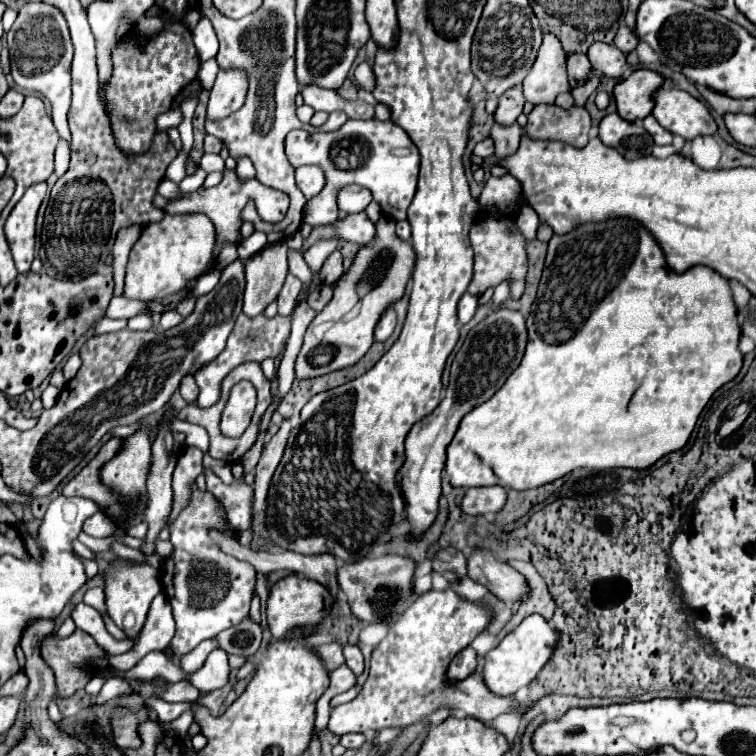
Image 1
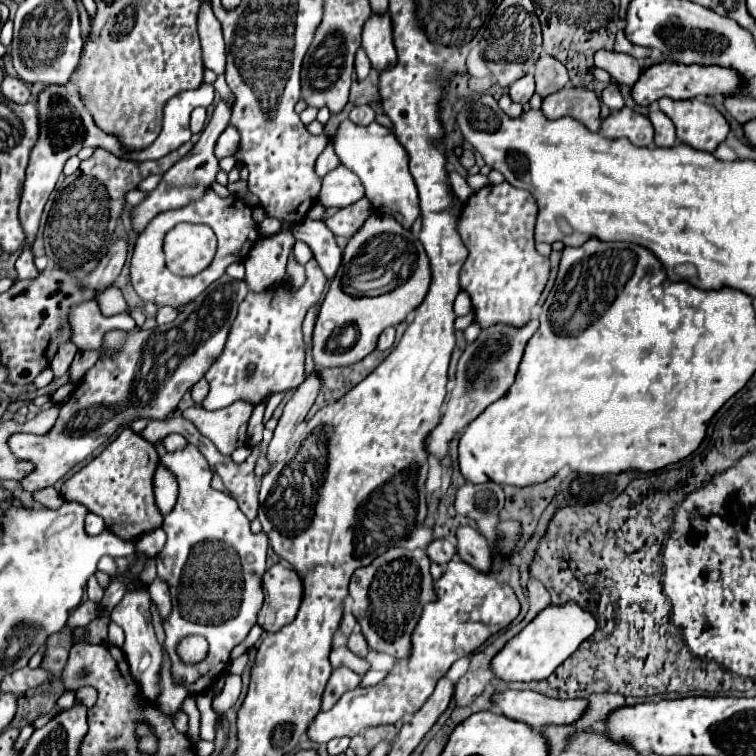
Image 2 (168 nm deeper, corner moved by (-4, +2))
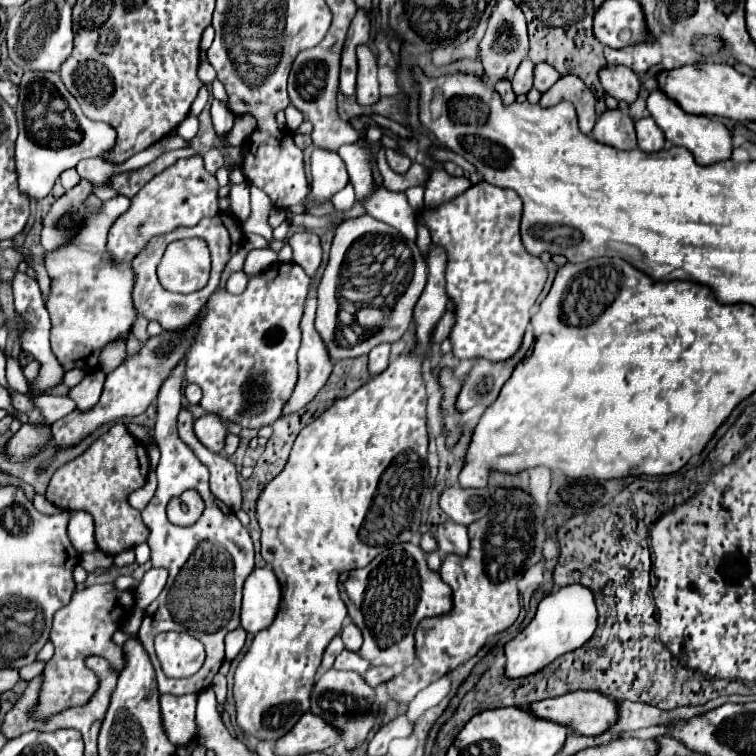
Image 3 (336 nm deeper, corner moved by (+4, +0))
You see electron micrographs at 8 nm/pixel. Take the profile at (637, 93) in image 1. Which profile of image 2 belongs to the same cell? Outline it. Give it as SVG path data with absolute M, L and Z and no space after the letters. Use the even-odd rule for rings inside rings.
M662 62L654 64L646 72L642 72L640 80L632 88L632 98L640 106L650 106L652 102L668 96L672 100L690 100L698 96L734 96L738 88L742 88L742 76L732 68L722 66L702 66L702 64L676 64L676 62Z

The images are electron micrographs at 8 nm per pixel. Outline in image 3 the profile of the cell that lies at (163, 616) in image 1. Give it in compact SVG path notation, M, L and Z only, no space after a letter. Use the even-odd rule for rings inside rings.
M150 568L136 588L136 606L142 610L150 606L156 600L156 596L164 590L166 578L168 578L166 568Z

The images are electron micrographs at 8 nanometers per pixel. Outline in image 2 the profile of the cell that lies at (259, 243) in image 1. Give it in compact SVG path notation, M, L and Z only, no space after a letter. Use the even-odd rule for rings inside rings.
M264 218L264 222L260 224L260 236L270 236L270 234L276 234L278 230L280 230L278 218Z

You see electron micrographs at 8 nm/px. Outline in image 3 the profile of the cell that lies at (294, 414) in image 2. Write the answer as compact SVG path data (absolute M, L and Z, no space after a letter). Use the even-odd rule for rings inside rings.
M312 284L310 288L304 316L300 322L302 346L298 350L298 382L288 404L284 404L282 416L288 416L304 408L326 384L334 366L328 358L328 352L324 348L320 334L314 328L314 318L316 318L316 284Z

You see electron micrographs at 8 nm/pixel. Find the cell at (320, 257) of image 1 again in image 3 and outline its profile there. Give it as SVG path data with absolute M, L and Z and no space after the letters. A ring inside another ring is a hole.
M278 262L260 276L250 278L248 288L242 294L234 296L222 290L210 296L206 318L202 320L196 342L186 358L186 380L202 388L204 396L200 406L206 412L214 412L242 428L262 428L280 418L282 406L292 394L298 378L296 352L300 348L300 316L304 314L304 300L308 298L310 284L312 278L306 276L304 268L292 262Z

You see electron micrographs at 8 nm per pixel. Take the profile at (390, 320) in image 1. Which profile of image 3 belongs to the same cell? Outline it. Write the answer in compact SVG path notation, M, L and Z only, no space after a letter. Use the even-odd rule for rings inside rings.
M384 342L384 344L378 344L370 350L370 362L368 362L368 368L370 368L370 374L380 374L386 366L388 366L388 354L390 354L390 344Z

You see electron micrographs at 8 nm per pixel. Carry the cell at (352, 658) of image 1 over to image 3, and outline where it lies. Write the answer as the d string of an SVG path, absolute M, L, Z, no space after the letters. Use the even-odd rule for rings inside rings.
M348 624L344 630L342 630L342 642L344 646L350 650L350 652L358 652L360 646L362 646L362 634L358 630L356 624Z

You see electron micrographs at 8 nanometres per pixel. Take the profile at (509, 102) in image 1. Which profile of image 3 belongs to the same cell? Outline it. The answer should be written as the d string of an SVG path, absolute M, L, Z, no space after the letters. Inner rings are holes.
M524 58L512 78L512 90L516 96L528 94L528 90L532 88L532 76L534 76L534 62L530 58Z

